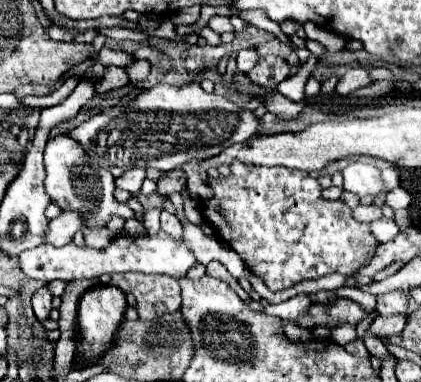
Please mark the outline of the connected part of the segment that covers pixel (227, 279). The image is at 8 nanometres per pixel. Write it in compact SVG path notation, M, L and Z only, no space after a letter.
M210 261L208 263L208 267L206 267L206 273L210 275L210 277L216 277L216 279L220 279L220 281L224 281L224 283L228 283L244 301L250 301L250 297L248 297L248 293L240 287L240 283L228 273L228 269L222 265L222 263L218 263L218 261Z

